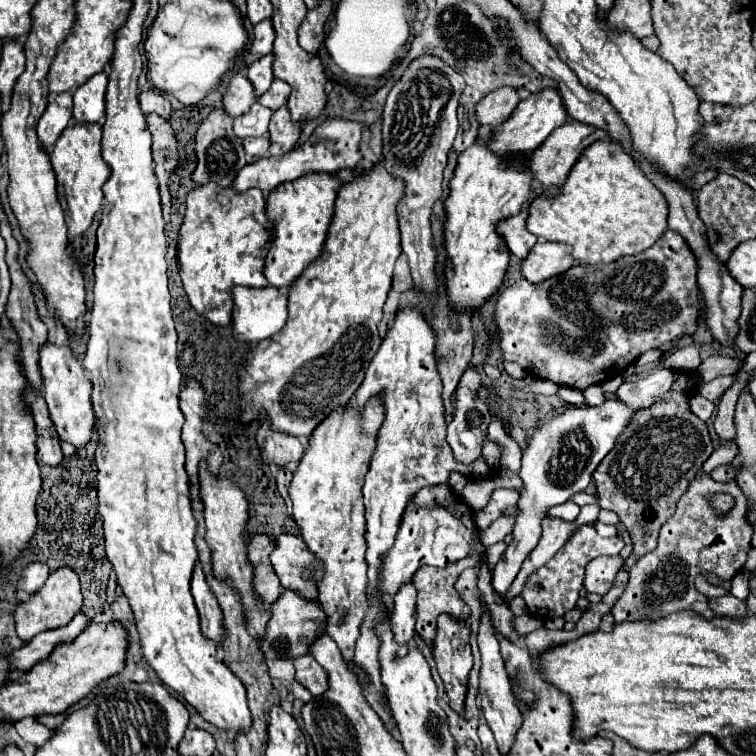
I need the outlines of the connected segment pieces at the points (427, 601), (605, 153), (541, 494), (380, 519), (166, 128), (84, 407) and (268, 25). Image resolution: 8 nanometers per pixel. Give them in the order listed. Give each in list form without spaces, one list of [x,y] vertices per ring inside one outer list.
[[[465,558],[465,560],[457,560],[453,564],[449,564],[447,568],[435,568],[435,566],[421,566],[417,572],[415,572],[415,586],[417,586],[417,634],[423,638],[425,644],[433,646],[433,640],[435,640],[435,632],[437,632],[437,618],[441,614],[449,614],[453,620],[467,620],[469,618],[469,608],[467,604],[459,598],[457,590],[455,590],[455,580],[457,576],[469,568],[469,566],[475,566],[477,560],[471,558]]]
[[[597,140],[583,150],[579,160],[573,164],[567,180],[557,196],[537,196],[529,204],[527,228],[537,238],[551,242],[565,242],[573,246],[573,256],[583,264],[609,264],[627,254],[637,254],[657,242],[667,230],[667,200],[641,172],[637,160],[613,140]]]
[[[613,398],[613,400],[605,400],[601,406],[593,406],[593,408],[589,408],[589,406],[585,406],[585,408],[581,408],[581,406],[569,408],[561,416],[557,416],[551,422],[543,424],[541,428],[537,428],[537,432],[533,434],[531,442],[523,450],[523,460],[521,460],[523,468],[521,468],[519,476],[523,480],[523,494],[519,498],[519,510],[521,510],[521,514],[517,516],[517,522],[515,522],[515,528],[513,528],[515,540],[513,540],[513,544],[507,546],[503,558],[497,562],[497,566],[493,570],[493,588],[497,590],[499,596],[507,594],[507,590],[511,588],[511,584],[513,584],[513,580],[515,580],[521,564],[523,564],[523,560],[535,548],[535,544],[537,544],[537,540],[541,536],[541,520],[543,520],[545,512],[551,506],[555,506],[555,504],[567,502],[575,492],[581,492],[581,490],[585,490],[589,486],[593,470],[603,460],[603,456],[607,456],[609,450],[615,446],[617,436],[629,426],[629,422],[633,420],[635,412],[637,412],[637,408],[629,408],[621,400]]]
[[[401,308],[399,312],[395,312],[393,324],[387,328],[387,334],[381,342],[381,348],[377,350],[377,354],[373,356],[367,372],[365,372],[365,380],[359,386],[359,390],[355,392],[355,402],[359,404],[359,408],[367,402],[367,398],[371,398],[373,394],[381,394],[385,398],[385,422],[377,434],[377,448],[373,452],[371,464],[369,464],[369,472],[365,476],[365,486],[363,486],[363,496],[365,496],[365,506],[367,506],[367,532],[365,532],[365,540],[367,540],[367,564],[369,564],[369,594],[375,596],[375,588],[377,588],[377,580],[383,568],[383,556],[385,552],[393,546],[395,534],[399,530],[399,520],[401,520],[401,512],[405,510],[405,504],[409,502],[409,492],[417,492],[425,486],[433,486],[433,484],[445,484],[449,478],[451,470],[459,470],[461,474],[469,474],[467,478],[491,478],[493,470],[489,470],[487,462],[481,458],[477,460],[477,464],[469,464],[469,468],[461,468],[461,464],[457,464],[457,460],[453,460],[453,452],[447,446],[445,440],[445,418],[443,418],[443,400],[441,400],[441,378],[437,372],[437,364],[435,364],[435,336],[431,332],[431,328],[427,326],[427,322],[423,320],[421,312],[417,312],[415,308]]]
[[[157,114],[147,116],[147,126],[149,126],[151,136],[153,136],[153,162],[155,162],[155,176],[159,180],[159,190],[161,190],[163,218],[169,220],[169,214],[173,208],[173,198],[169,192],[169,180],[171,180],[171,176],[179,164],[177,138],[173,134],[171,124]]]
[[[45,342],[45,346],[41,348],[39,366],[45,380],[43,398],[47,402],[47,408],[59,438],[63,442],[73,444],[75,448],[85,448],[95,428],[95,412],[91,404],[91,380],[87,378],[83,364],[73,358],[69,346],[57,346],[57,344]]]
[[[267,18],[259,24],[255,24],[255,36],[253,36],[253,44],[249,48],[251,56],[246,60],[245,65],[248,67],[257,58],[269,54],[273,50],[273,42],[275,42],[275,30],[273,30],[273,22]]]

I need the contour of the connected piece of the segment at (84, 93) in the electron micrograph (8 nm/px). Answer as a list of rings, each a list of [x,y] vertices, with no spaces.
[[[99,72],[75,90],[73,118],[77,122],[103,122],[105,120],[105,88],[107,88],[107,74]]]

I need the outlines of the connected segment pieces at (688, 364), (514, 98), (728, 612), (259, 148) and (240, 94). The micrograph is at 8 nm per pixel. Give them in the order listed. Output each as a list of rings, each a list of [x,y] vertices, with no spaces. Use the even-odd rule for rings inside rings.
[[[694,345],[675,350],[665,360],[665,367],[673,370],[694,371],[701,364],[699,351]]]
[[[511,86],[497,88],[497,90],[489,92],[477,104],[477,120],[481,124],[489,124],[493,128],[499,128],[503,122],[509,120],[509,116],[515,112],[519,102],[521,102],[521,98],[515,88],[511,88]]]
[[[727,594],[721,598],[709,598],[709,604],[717,616],[727,616],[735,620],[743,620],[747,616],[747,606],[743,600]]]
[[[245,138],[245,152],[251,154],[253,158],[263,158],[269,154],[269,138]]]
[[[237,72],[231,78],[229,88],[223,96],[223,108],[231,116],[241,116],[241,114],[249,112],[249,108],[255,102],[257,102],[257,96],[255,96],[255,88],[253,88],[251,80],[245,76],[245,72]]]

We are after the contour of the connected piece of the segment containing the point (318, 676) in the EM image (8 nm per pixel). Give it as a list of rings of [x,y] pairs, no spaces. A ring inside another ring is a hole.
[[[305,654],[305,656],[295,658],[295,668],[297,668],[295,678],[307,690],[311,690],[315,696],[317,694],[325,694],[329,690],[327,672],[325,672],[325,668],[321,668],[321,664],[317,664],[317,660],[311,654]]]

